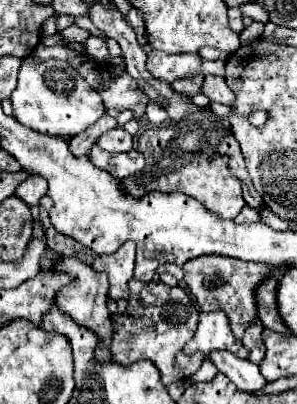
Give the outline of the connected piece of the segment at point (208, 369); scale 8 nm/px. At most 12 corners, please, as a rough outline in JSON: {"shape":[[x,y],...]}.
{"shape":[[205,358],[191,382],[207,382],[217,376],[215,364]]}

